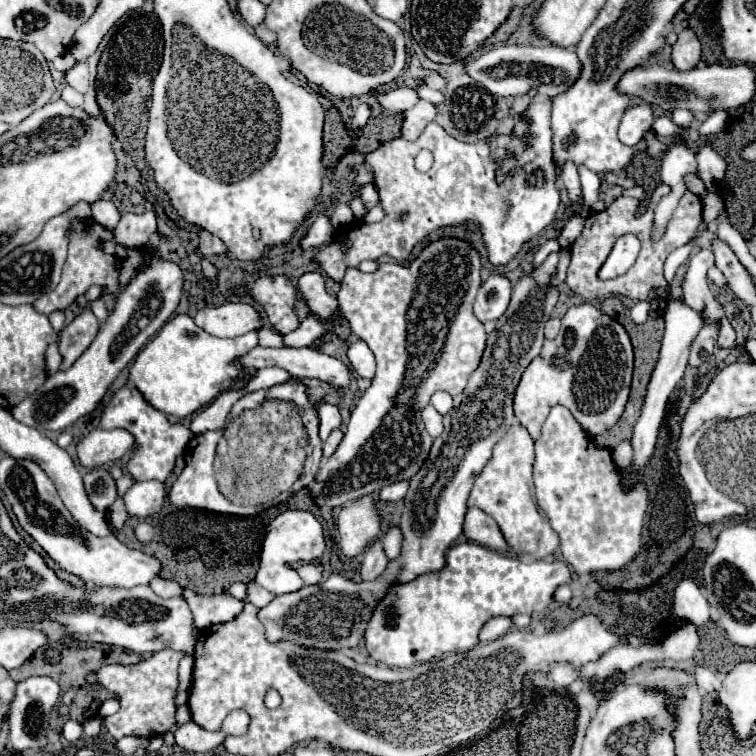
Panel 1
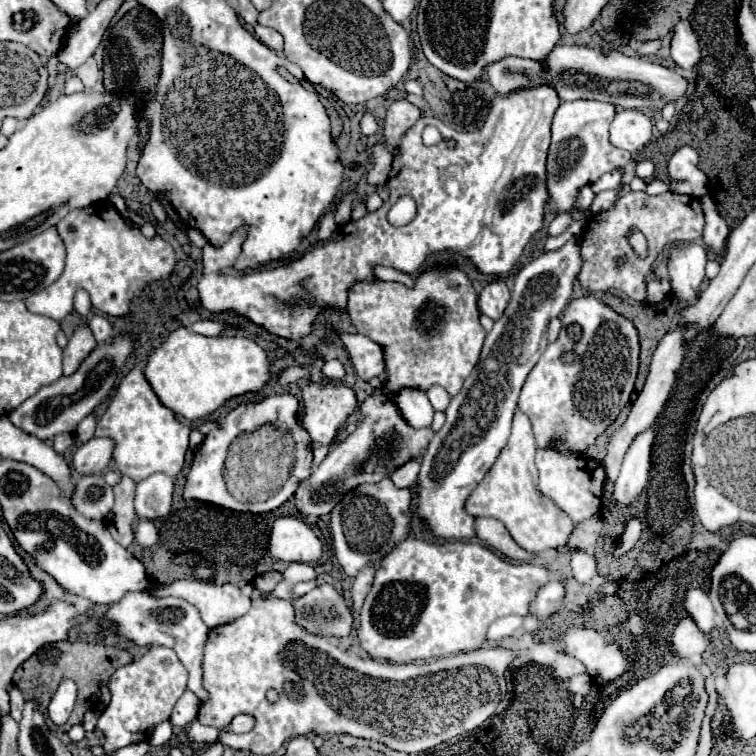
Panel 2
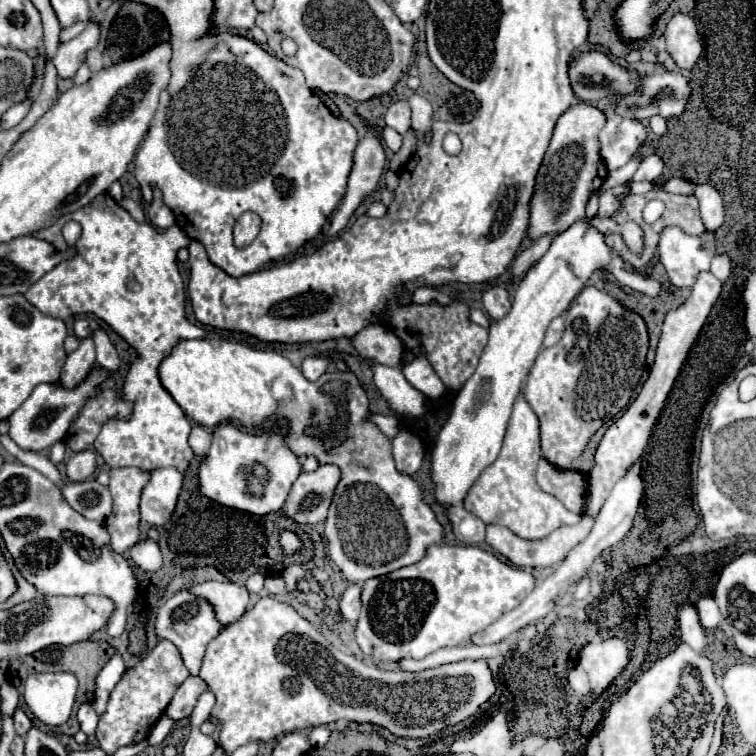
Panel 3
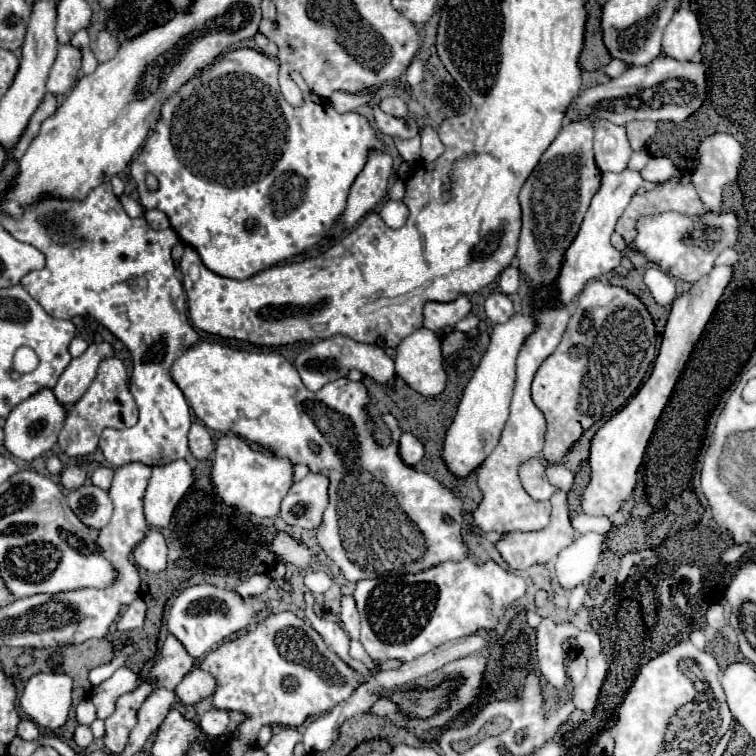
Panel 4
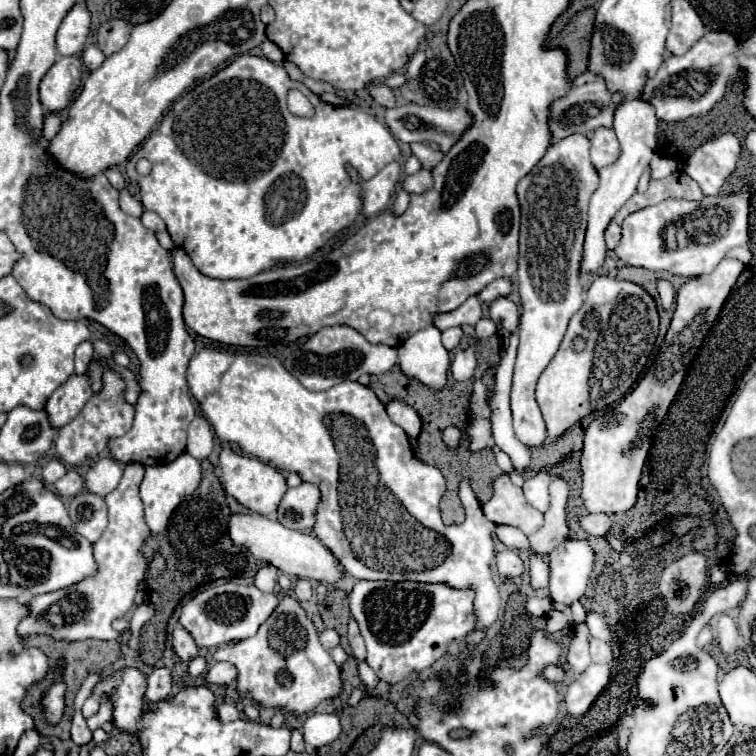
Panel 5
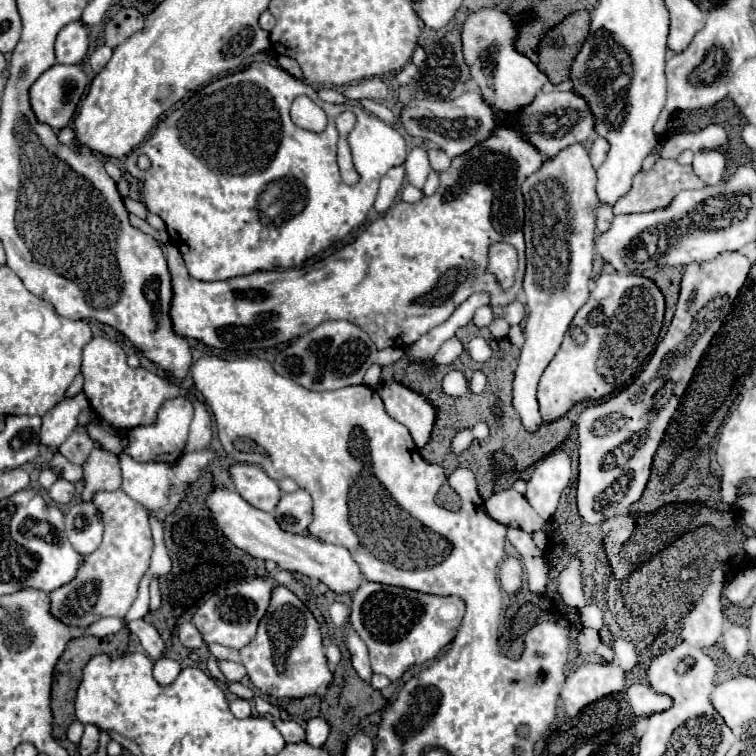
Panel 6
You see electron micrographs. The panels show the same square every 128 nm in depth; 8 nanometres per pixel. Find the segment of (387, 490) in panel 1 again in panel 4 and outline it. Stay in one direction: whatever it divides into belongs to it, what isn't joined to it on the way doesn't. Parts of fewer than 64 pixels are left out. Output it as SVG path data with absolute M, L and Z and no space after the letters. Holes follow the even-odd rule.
M404 432L402 438L400 438L400 456L402 456L402 460L404 460L406 464L416 466L416 464L422 460L422 456L424 456L424 446L422 446L422 442L420 442L414 434Z

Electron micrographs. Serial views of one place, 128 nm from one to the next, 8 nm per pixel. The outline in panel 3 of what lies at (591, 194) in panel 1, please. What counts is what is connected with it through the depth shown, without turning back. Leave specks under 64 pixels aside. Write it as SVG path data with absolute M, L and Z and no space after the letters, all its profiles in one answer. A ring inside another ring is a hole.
M634 156L624 168L618 168L616 172L610 172L610 174L606 176L606 180L604 180L602 190L604 190L604 188L612 188L612 186L616 186L616 184L622 184L624 180L630 180L630 178L634 176L636 168L640 166L640 162L642 162L642 158L640 158L640 156Z

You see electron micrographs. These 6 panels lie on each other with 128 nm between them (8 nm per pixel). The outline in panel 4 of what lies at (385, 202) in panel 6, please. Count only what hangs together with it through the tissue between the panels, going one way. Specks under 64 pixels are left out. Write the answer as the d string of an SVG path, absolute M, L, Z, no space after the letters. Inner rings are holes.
M372 154L364 172L356 178L348 194L348 206L342 214L342 222L346 228L352 228L366 212L370 212L386 194L388 180L392 174L392 158L390 154Z

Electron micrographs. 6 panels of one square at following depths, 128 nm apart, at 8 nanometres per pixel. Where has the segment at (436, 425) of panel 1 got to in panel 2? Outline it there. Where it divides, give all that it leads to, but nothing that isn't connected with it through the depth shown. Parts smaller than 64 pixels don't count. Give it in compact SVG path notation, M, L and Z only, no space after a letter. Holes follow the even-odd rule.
M402 388L394 396L394 404L398 406L400 416L412 426L412 428L424 428L432 424L434 408L420 388Z

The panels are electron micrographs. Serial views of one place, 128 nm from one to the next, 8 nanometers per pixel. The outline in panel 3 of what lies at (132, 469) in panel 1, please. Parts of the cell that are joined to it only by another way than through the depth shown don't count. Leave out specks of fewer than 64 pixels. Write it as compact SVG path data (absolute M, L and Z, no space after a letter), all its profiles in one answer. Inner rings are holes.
M108 192L94 198L84 208L60 216L50 228L32 232L32 236L50 242L58 252L66 252L68 246L62 238L62 226L68 220L76 220L82 226L82 236L76 242L78 254L72 260L60 262L32 284L26 292L28 302L40 312L60 320L76 314L94 314L138 354L122 388L122 398L134 404L134 416L132 420L106 422L94 448L110 468L136 466L152 472L156 468L176 466L184 472L194 458L194 452L188 446L192 426L184 410L162 386L158 366L178 342L204 338L204 330L190 324L186 318L186 289L176 266L176 252L182 246L188 246L190 238L178 226L160 232L150 222L132 220Z

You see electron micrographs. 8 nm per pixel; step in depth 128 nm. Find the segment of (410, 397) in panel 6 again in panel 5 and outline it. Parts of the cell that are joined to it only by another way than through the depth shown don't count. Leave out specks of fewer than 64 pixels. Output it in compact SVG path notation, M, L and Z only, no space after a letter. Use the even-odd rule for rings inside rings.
M390 400L386 404L386 412L388 412L388 416L390 416L390 420L394 424L398 424L398 426L402 426L406 430L408 436L412 436L412 438L420 436L422 420L420 420L420 414L412 406L408 406L402 400Z

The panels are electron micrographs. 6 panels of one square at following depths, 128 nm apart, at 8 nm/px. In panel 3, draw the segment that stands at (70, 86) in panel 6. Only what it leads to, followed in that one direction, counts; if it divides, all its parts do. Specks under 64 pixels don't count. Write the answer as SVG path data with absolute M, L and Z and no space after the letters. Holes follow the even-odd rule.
M88 22L86 30L80 36L76 36L70 42L62 42L52 58L58 78L74 78L76 70L86 60L86 52L98 44L98 38L100 38L100 26Z

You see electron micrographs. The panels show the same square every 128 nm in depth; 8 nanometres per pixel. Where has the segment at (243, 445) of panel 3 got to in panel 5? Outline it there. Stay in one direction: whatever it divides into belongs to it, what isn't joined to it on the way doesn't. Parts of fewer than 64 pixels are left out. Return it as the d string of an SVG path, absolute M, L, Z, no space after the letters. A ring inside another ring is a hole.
M224 448L220 452L220 470L222 470L222 482L224 482L224 490L234 496L246 510L262 514L262 516L274 516L276 508L284 496L284 492L288 490L286 486L286 478L276 472L276 468L272 468L270 464L264 464L252 456L244 456L238 454L230 448Z

